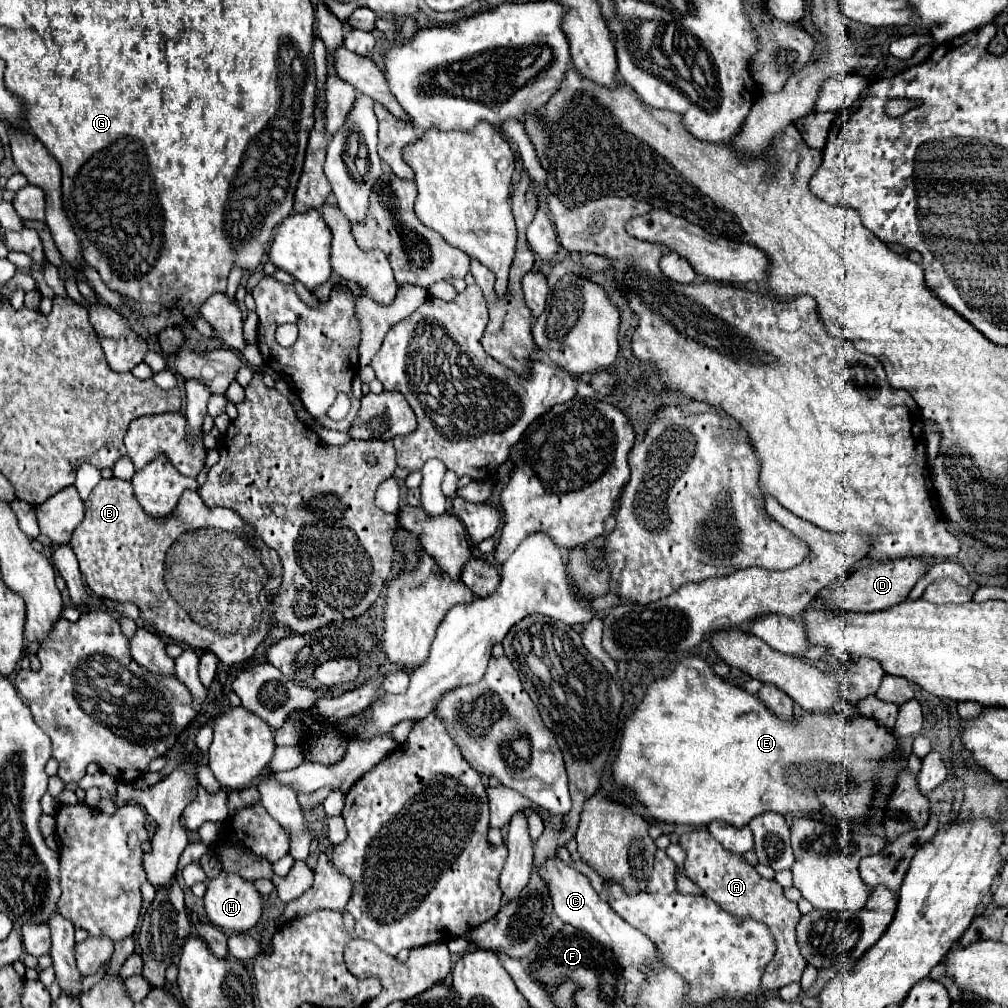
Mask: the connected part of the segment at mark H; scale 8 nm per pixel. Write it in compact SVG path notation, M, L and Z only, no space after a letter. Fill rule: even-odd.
M221 871L219 877L211 879L209 885L207 885L205 913L207 913L207 917L211 919L213 925L217 925L217 927L221 927L225 931L245 933L259 921L259 917L263 913L263 897L257 893L253 883L241 879L239 875Z

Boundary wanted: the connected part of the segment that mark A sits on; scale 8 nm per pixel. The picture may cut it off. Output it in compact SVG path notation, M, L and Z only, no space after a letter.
M693 829L679 837L679 845L687 851L685 859L685 873L687 877L697 883L705 897L713 899L723 911L739 917L739 919L755 919L769 927L775 943L777 953L773 961L767 965L763 979L761 979L761 995L773 995L781 987L789 983L797 983L801 979L803 969L807 967L805 959L801 957L795 941L795 925L801 917L797 903L785 899L783 887L775 879L763 879L755 867L743 861L741 855L731 851L723 851L723 847L711 837L707 829Z

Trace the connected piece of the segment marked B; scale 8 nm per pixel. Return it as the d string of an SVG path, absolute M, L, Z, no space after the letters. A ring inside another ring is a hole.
M117 477L101 479L101 483L91 491L89 499L85 501L85 519L75 529L71 537L71 549L77 555L79 569L85 577L87 587L105 597L115 601L131 601L139 607L141 619L155 627L159 633L169 635L177 641L189 643L193 649L203 649L215 653L223 663L233 665L249 659L257 645L265 639L269 631L271 621L271 609L265 611L265 615L259 615L255 619L255 629L251 629L247 635L233 633L233 635L221 635L219 631L213 631L211 627L205 627L201 623L195 623L179 603L171 597L171 593L165 587L165 571L163 571L163 555L167 549L179 539L179 535L199 529L199 527L219 527L221 531L227 531L227 521L237 521L237 535L245 535L243 521L239 523L239 515L229 509L209 509L197 491L185 491L179 499L175 511L169 517L155 519L153 515L147 515L141 507L141 503L133 495L131 481L121 481Z

